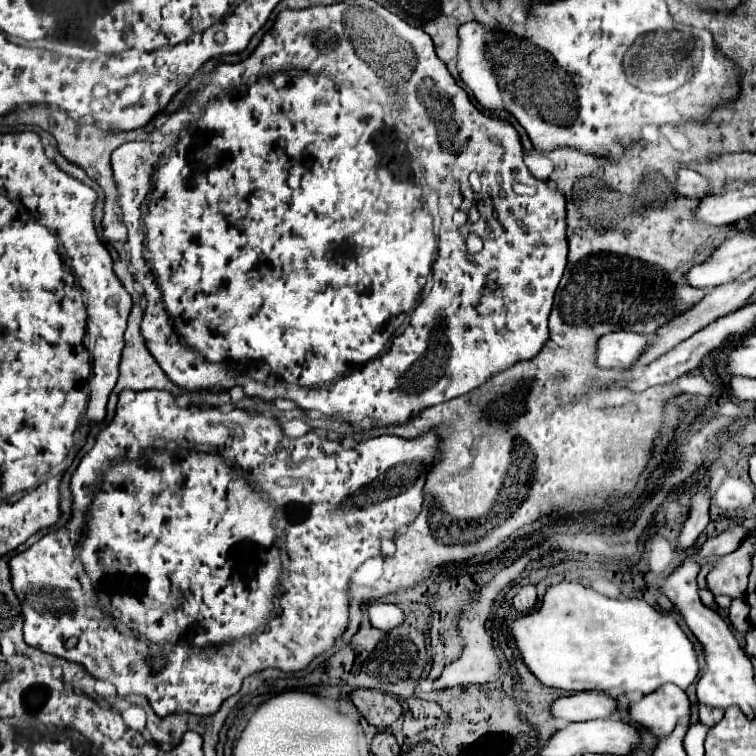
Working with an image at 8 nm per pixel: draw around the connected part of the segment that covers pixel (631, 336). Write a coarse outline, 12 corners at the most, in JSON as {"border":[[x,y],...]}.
{"border":[[634,331],[608,333],[598,341],[604,369],[632,367],[650,337]]}

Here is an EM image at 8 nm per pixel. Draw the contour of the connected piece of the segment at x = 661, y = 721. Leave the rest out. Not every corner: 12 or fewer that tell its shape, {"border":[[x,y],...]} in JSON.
{"border":[[664,685],[630,707],[630,721],[658,737],[670,735],[690,701]]}

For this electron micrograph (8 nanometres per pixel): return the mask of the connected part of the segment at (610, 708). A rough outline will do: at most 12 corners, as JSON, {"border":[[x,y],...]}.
{"border":[[604,693],[560,697],[552,713],[564,721],[612,717],[618,701]]}

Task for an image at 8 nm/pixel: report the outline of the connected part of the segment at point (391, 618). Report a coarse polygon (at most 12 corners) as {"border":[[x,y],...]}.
{"border":[[370,603],[372,627],[390,631],[404,623],[404,611],[392,603]]}

